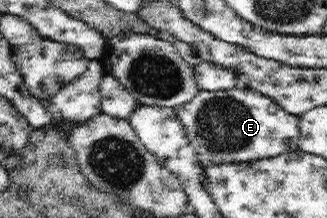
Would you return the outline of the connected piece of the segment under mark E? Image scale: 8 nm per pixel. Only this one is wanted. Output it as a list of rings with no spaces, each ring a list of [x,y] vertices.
[[[241,85],[222,91],[200,90],[193,100],[175,109],[203,165],[254,162],[300,150],[299,116],[285,112],[267,95]]]

